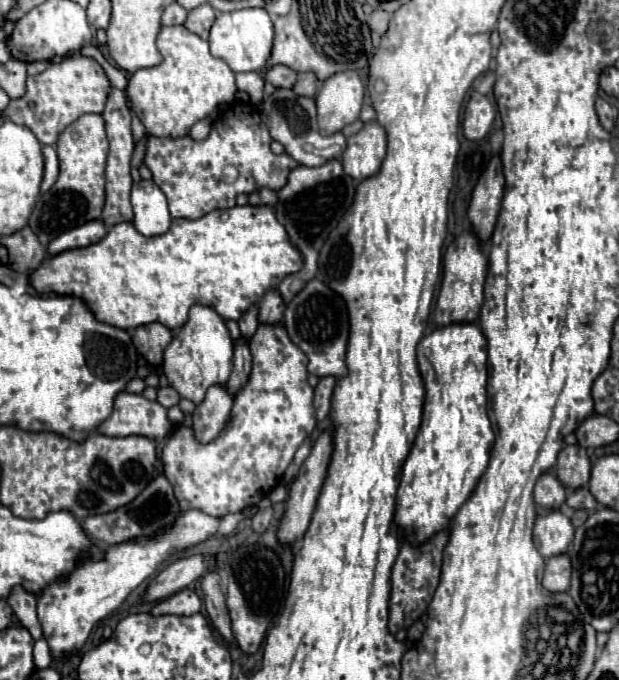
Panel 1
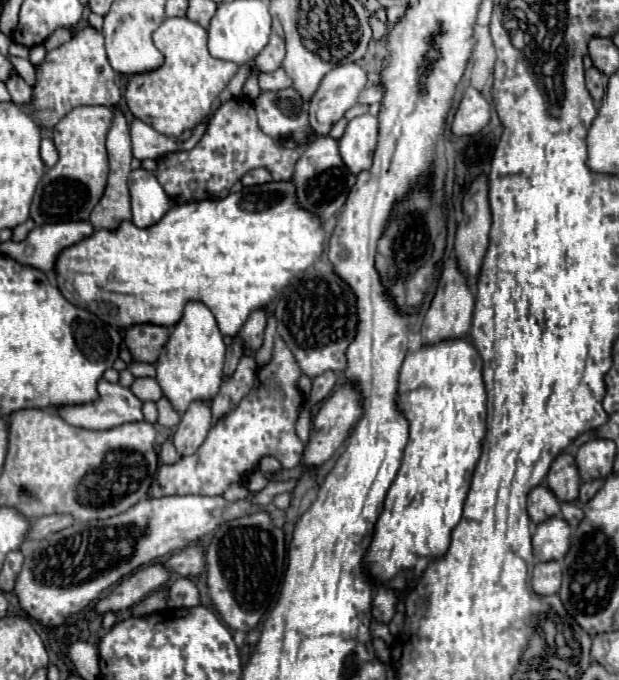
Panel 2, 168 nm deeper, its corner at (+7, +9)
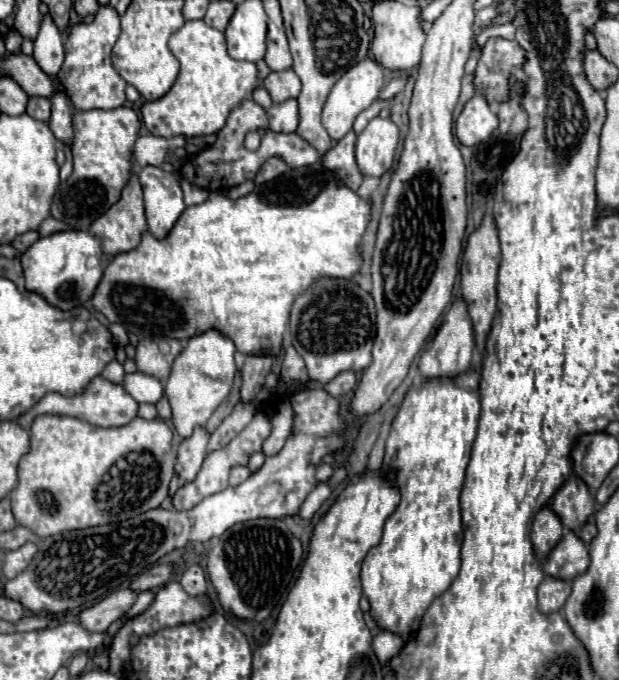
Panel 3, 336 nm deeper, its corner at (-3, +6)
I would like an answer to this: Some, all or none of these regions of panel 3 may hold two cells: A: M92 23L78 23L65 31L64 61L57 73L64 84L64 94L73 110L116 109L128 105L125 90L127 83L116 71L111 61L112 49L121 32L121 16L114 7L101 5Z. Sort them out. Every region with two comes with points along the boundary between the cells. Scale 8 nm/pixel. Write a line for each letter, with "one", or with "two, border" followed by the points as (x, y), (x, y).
A: one

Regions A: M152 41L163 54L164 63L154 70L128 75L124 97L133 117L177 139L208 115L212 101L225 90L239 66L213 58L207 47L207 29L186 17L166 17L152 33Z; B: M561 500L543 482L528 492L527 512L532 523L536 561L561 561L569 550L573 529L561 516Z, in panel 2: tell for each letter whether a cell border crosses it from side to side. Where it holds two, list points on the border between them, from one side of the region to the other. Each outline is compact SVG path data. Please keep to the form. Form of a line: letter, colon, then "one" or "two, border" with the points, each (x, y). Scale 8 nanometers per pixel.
A: one
B: two, border (561, 516), (552, 515), (532, 526)

